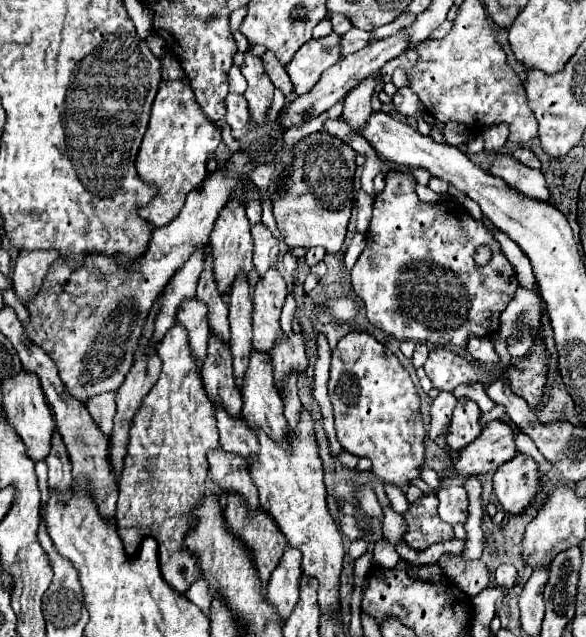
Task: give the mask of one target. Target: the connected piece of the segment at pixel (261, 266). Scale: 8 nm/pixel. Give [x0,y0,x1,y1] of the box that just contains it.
[251,222,279,278]

